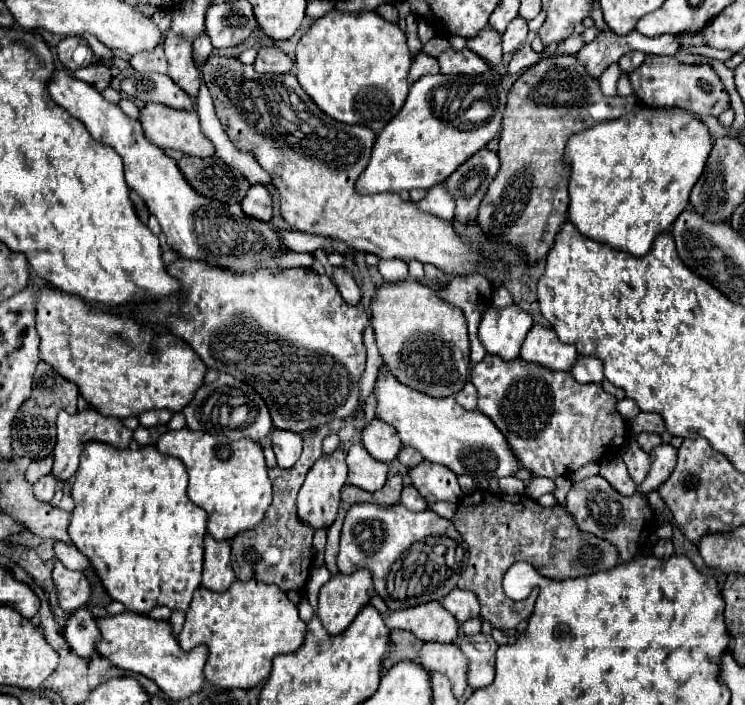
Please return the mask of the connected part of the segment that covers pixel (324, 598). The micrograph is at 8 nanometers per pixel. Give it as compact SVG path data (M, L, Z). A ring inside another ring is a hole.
M356 570L348 576L332 576L318 594L318 618L322 626L332 636L342 634L374 594L368 570Z

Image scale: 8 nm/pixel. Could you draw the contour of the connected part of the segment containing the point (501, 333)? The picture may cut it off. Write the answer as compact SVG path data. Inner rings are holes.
M516 304L506 306L506 308L496 308L490 306L482 320L480 320L480 328L478 328L478 336L482 346L486 348L486 352L490 354L498 354L502 360L516 360L520 354L520 348L524 344L524 336L530 332L530 328L534 326L534 320L528 312L524 312L522 308L518 308Z

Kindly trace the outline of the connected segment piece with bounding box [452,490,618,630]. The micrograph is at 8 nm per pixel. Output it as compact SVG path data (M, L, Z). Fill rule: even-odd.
M476 490L458 502L452 524L468 544L468 566L458 580L458 588L470 590L480 600L480 616L498 630L510 630L520 620L530 618L536 602L536 592L526 600L508 600L502 592L502 576L514 562L530 562L542 576L564 580L590 576L594 572L610 570L618 564L618 552L608 540L600 540L588 532L580 532L574 516L562 508L544 508L528 496L508 496Z

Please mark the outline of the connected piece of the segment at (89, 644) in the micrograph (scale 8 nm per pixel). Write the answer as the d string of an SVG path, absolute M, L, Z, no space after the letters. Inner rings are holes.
M78 608L70 614L70 620L66 622L66 640L70 648L82 658L92 658L98 654L96 644L100 640L100 630L96 616L88 608Z

